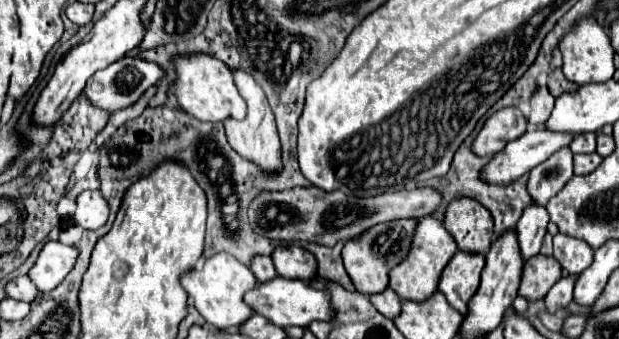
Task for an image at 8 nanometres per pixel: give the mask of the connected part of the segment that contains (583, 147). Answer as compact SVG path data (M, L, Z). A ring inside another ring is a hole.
M587 132L587 134L579 134L571 140L569 148L573 154L591 154L595 152L595 132Z

